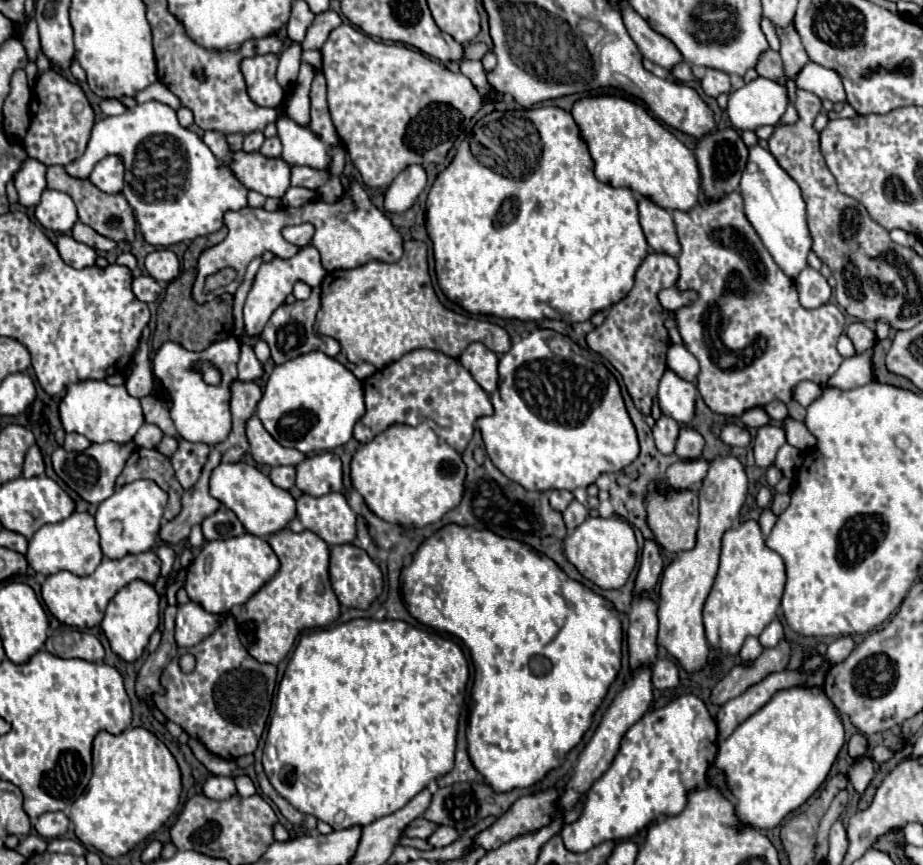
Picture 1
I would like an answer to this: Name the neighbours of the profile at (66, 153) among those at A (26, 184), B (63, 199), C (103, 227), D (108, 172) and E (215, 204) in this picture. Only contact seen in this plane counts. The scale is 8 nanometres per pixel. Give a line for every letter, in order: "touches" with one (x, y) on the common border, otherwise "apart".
A: touches (38, 160)
B: apart
C: touches (56, 164)
D: apart
E: touches (85, 148)

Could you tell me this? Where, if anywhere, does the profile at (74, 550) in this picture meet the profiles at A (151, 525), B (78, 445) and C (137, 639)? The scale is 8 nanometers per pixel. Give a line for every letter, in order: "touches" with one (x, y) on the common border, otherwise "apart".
A: touches (99, 537)
B: apart
C: apart

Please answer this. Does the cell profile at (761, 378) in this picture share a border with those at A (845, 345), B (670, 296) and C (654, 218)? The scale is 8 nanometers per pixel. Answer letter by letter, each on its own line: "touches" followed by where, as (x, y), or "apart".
A: touches (837, 348)
B: touches (684, 303)
C: touches (675, 233)

